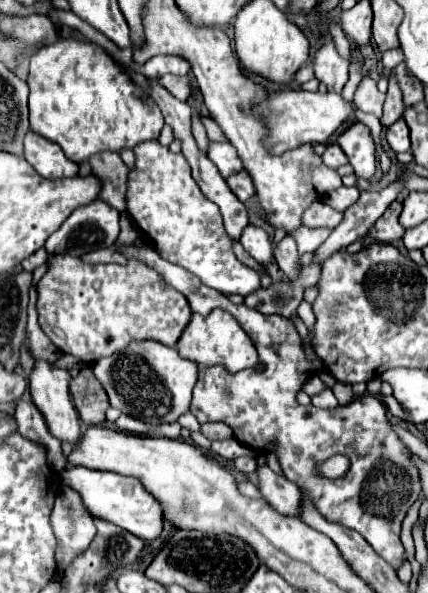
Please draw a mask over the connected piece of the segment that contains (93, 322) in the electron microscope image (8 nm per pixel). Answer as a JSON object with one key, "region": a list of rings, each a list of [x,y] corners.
{"region":[[[54,255],[54,257],[50,257],[48,265],[50,265],[50,267],[48,267],[46,275],[44,275],[44,277],[40,279],[40,283],[38,283],[38,323],[40,323],[42,331],[50,337],[50,341],[52,341],[62,353],[70,353],[70,355],[82,359],[84,363],[94,363],[94,361],[98,361],[100,357],[108,357],[108,355],[112,355],[112,353],[118,353],[118,351],[124,349],[132,339],[156,339],[156,341],[164,343],[164,345],[168,345],[168,347],[174,347],[176,341],[180,339],[180,335],[182,335],[186,323],[190,321],[192,309],[190,309],[186,297],[184,297],[182,293],[178,293],[176,289],[172,289],[168,283],[164,283],[164,279],[162,279],[154,269],[150,269],[150,267],[146,267],[146,265],[142,265],[142,263],[134,261],[134,259],[130,259],[128,265],[122,267],[122,265],[116,265],[116,263],[112,263],[112,265],[100,265],[100,263],[98,263],[98,265],[90,265],[90,263],[84,263],[80,257]]]}

